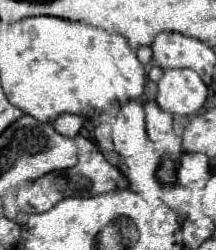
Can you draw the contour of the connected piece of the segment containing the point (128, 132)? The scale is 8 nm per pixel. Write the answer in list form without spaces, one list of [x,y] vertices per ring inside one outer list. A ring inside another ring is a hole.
[[[129,100],[121,106],[119,114],[113,120],[113,150],[119,156],[135,156],[147,144],[145,134],[145,112],[143,106],[135,100]]]

